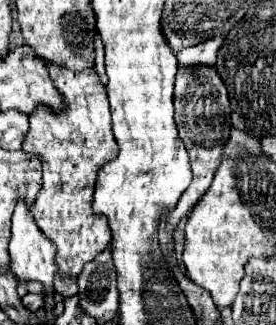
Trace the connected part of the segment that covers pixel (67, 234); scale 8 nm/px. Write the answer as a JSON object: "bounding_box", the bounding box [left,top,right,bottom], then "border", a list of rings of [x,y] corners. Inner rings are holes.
{"bounding_box":[23,63,117,277],"border":[[[47,63],[49,75],[59,89],[59,93],[65,97],[65,111],[59,115],[53,115],[49,107],[39,105],[29,115],[29,131],[23,141],[23,151],[35,153],[43,161],[43,187],[37,195],[35,207],[31,209],[33,219],[41,233],[53,241],[57,247],[57,267],[61,277],[79,277],[81,269],[93,261],[105,247],[109,247],[109,225],[105,223],[105,217],[95,217],[91,203],[93,203],[93,185],[97,181],[97,171],[107,161],[113,161],[117,157],[117,143],[111,133],[111,113],[109,113],[109,101],[107,91],[101,85],[97,73],[93,69],[85,69],[81,73],[71,71],[67,67],[59,67],[53,63]]]}

